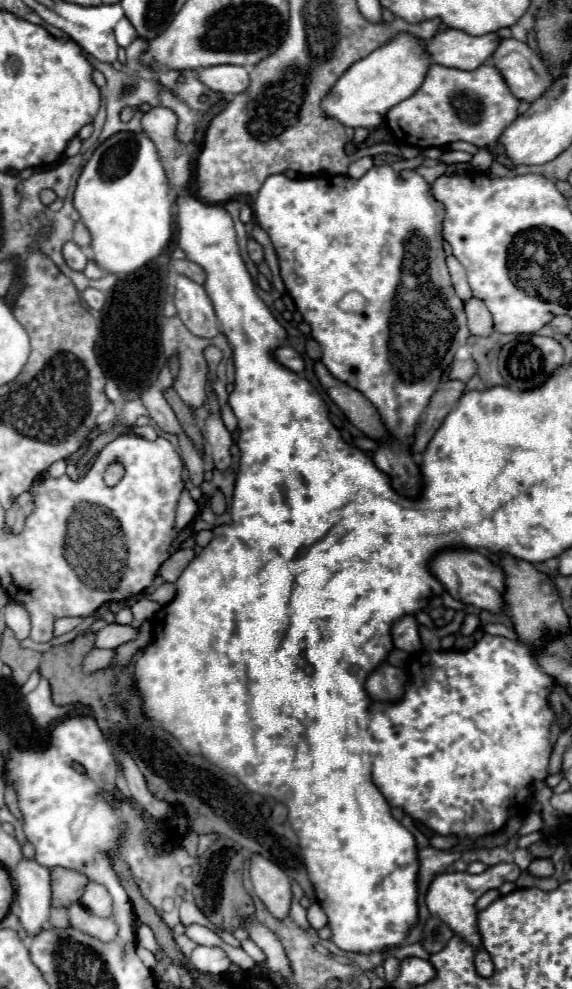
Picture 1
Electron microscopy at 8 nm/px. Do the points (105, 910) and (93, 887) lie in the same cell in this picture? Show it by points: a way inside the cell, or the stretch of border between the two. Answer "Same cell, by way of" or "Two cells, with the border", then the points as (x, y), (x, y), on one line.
Same cell, by way of (96, 899)

